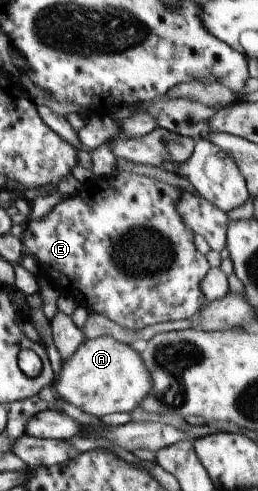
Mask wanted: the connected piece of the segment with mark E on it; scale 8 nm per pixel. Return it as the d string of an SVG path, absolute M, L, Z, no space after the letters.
M119 172L113 177L96 178L92 186L85 195L75 193L65 196L41 219L37 219L37 221L27 219L26 230L22 233L21 239L25 253L33 255L35 261L39 263L39 274L44 276L49 285L55 288L60 295L73 297L77 305L84 306L89 312L93 311L105 315L111 321L115 321L115 323L119 323L122 327L129 329L143 329L148 325L157 325L157 323L162 321L189 319L197 315L201 311L201 307L206 303L205 295L203 295L200 285L212 267L209 265L206 255L197 250L193 242L195 233L183 223L183 219L181 219L181 215L179 215L177 207L175 207L181 201L182 189L169 185L169 183L164 181L157 181L153 177Z

